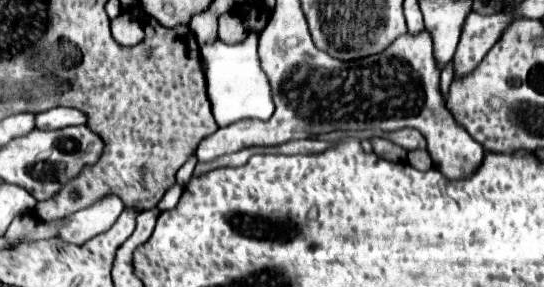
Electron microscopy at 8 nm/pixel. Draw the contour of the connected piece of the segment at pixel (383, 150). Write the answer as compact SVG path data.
M371 139L373 143L373 149L381 155L381 157L387 157L391 161L403 161L407 157L407 149L387 141L387 139Z

